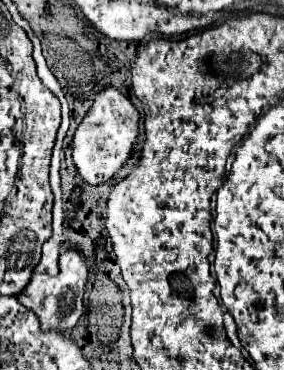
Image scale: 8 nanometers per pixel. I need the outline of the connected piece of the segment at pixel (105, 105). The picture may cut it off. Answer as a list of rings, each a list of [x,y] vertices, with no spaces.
[[[105,86],[93,100],[83,122],[73,136],[73,162],[87,184],[103,184],[111,180],[129,158],[139,128],[139,112],[133,102],[115,86]]]

